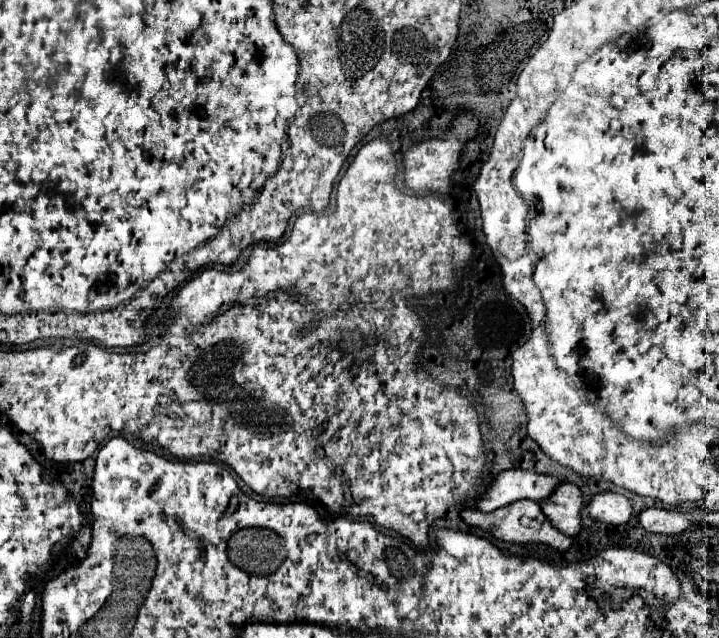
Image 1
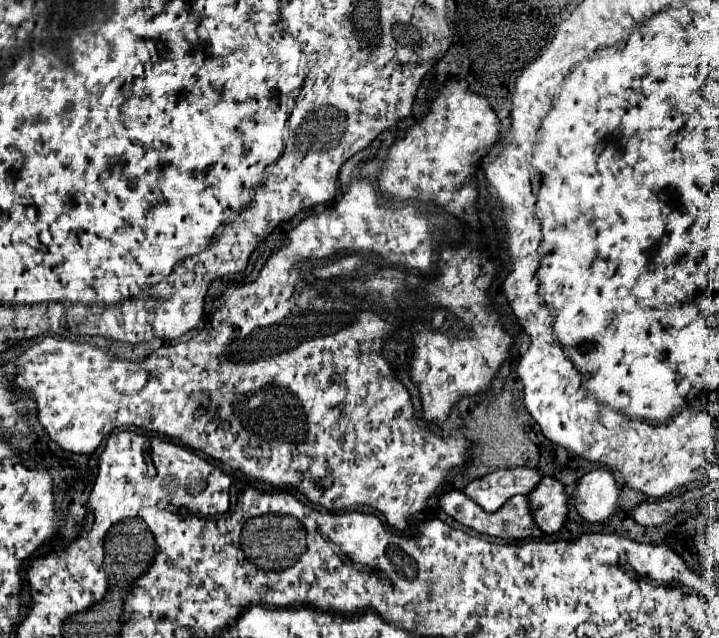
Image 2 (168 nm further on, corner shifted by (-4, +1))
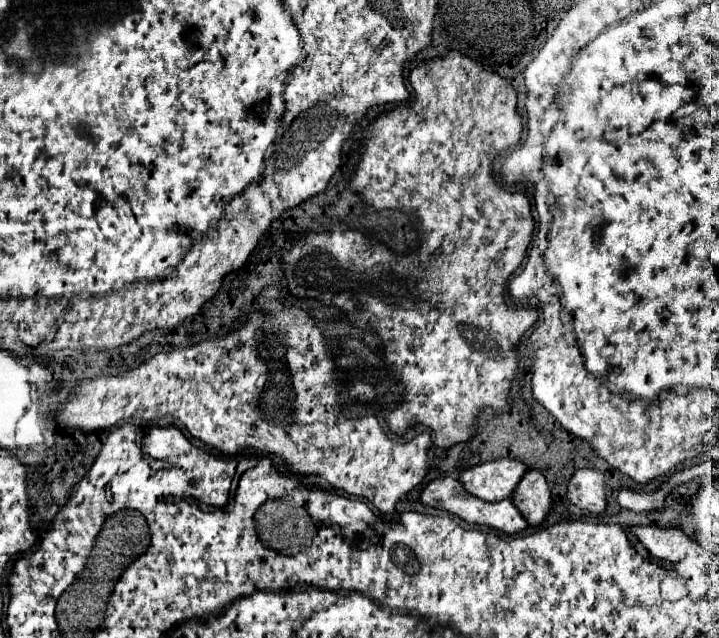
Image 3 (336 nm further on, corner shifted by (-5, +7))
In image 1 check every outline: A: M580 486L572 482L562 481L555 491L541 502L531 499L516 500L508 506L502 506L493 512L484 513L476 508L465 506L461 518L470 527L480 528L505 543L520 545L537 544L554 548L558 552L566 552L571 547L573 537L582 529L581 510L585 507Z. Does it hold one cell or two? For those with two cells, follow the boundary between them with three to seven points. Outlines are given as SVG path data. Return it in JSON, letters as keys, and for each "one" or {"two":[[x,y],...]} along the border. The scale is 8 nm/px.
{"A":{"two":[[539,503],[538,506],[544,516],[557,529],[572,538]]}}

